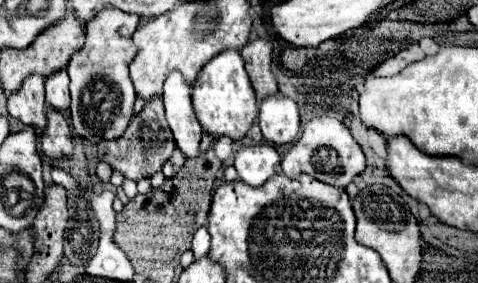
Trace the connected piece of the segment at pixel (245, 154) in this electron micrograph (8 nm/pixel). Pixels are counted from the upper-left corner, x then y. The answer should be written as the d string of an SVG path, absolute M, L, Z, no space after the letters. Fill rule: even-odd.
M254 145L236 153L234 167L240 175L240 181L252 187L260 187L278 171L280 161L282 157L272 145Z

